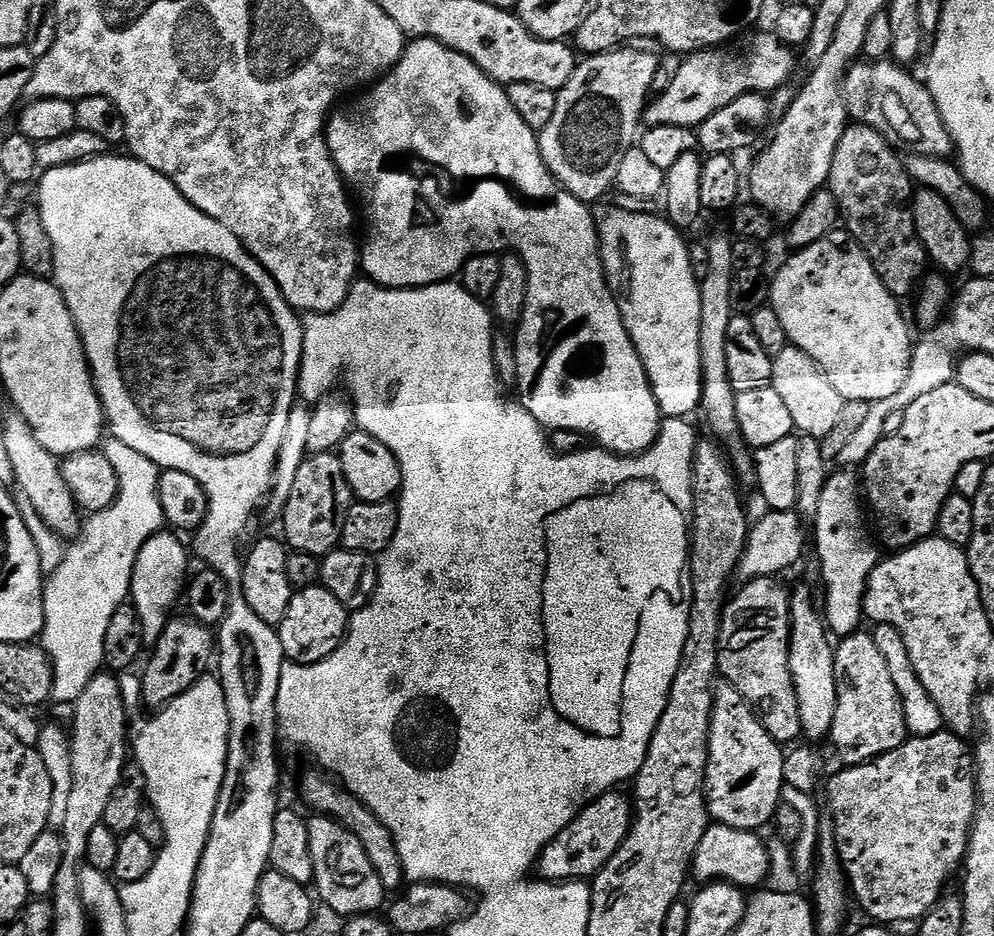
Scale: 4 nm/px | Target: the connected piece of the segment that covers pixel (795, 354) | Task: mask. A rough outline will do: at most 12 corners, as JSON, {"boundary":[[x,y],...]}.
{"boundary":[[801,348],[774,357],[770,386],[797,433],[820,440],[842,394]]}

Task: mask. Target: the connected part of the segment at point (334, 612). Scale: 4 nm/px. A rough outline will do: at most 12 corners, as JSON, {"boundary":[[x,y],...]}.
{"boundary":[[322,586],[293,591],[278,625],[285,661],[322,662],[348,609]]}

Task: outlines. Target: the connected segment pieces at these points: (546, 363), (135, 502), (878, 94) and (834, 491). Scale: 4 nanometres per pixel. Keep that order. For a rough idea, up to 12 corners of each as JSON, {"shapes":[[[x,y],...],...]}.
{"shapes":[[[416,38],[328,117],[362,272],[513,244],[518,399],[630,456],[662,413],[593,209],[507,91]],[[115,438],[109,508],[83,521],[44,586],[52,700],[105,667],[110,618],[166,524],[161,469]],[[891,59],[844,75],[855,123],[918,156],[953,155],[923,79]],[[833,471],[822,490],[816,552],[833,637],[861,627],[878,563],[862,488]]]}

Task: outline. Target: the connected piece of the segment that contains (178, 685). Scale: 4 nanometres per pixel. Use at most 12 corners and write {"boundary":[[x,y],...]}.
{"boundary":[[169,619],[139,677],[152,710],[214,660],[213,629]]}

